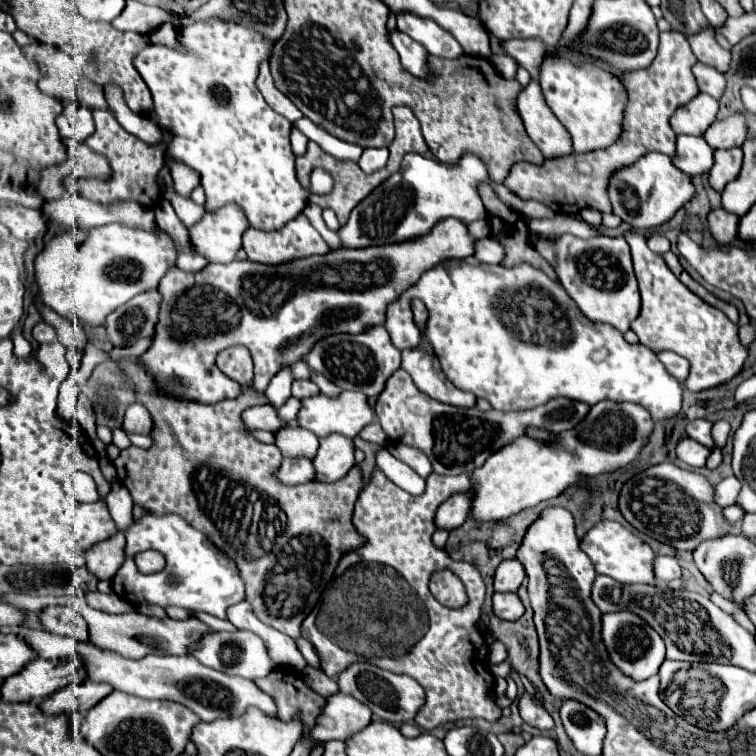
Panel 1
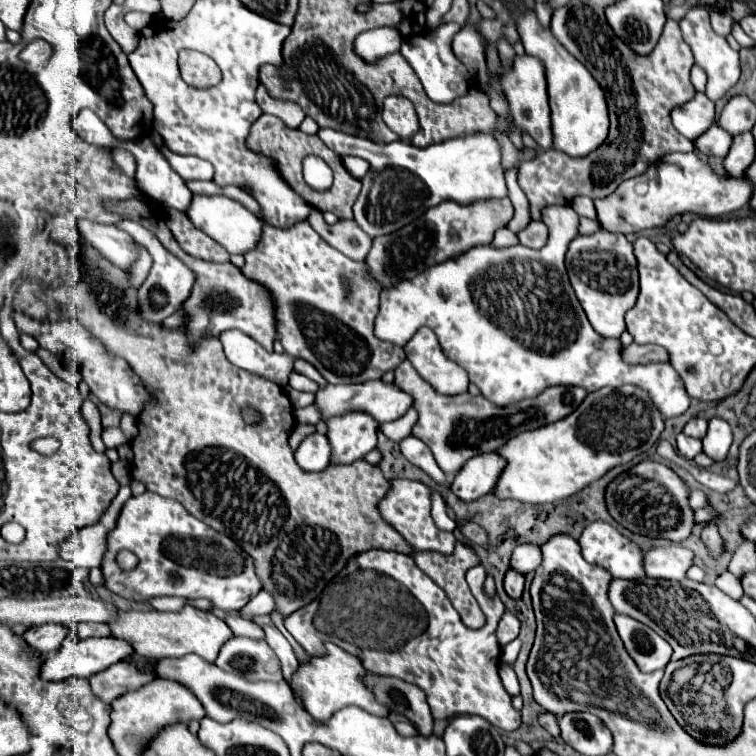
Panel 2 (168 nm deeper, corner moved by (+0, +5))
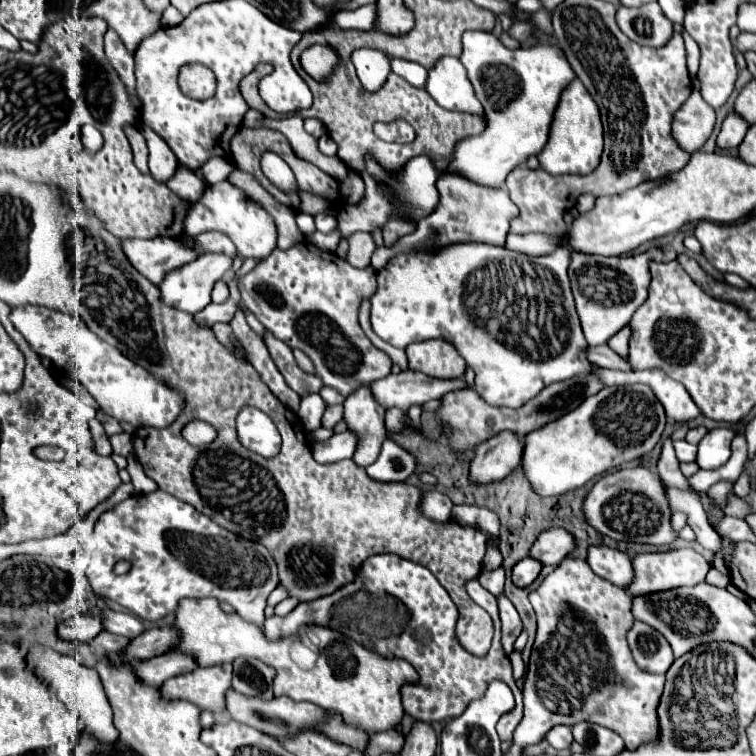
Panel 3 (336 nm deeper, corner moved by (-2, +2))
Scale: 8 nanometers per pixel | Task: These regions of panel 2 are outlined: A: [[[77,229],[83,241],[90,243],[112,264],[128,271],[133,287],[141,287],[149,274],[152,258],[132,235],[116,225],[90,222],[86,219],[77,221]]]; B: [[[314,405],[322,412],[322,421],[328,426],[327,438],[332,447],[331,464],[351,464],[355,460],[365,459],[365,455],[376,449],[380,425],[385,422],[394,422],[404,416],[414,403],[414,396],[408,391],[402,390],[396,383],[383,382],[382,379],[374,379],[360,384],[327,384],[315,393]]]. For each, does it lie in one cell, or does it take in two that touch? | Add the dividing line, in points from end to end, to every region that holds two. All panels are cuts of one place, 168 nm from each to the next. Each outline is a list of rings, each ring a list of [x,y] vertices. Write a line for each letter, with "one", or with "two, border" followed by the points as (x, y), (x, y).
A: two, border (139, 246), (139, 256), (135, 263), (127, 270)
B: two, border (326, 421), (333, 415), (346, 413), (350, 410), (364, 410), (380, 424)

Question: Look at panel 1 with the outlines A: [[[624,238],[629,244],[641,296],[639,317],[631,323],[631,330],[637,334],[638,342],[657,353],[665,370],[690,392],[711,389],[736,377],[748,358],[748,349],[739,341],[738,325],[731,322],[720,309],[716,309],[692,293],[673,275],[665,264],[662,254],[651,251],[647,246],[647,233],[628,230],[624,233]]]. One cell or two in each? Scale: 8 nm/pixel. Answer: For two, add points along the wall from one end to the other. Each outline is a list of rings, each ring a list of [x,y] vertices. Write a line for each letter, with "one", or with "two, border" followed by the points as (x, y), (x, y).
A: two, border (658, 354), (661, 350), (671, 350), (688, 361), (691, 368), (688, 376), (682, 383)

